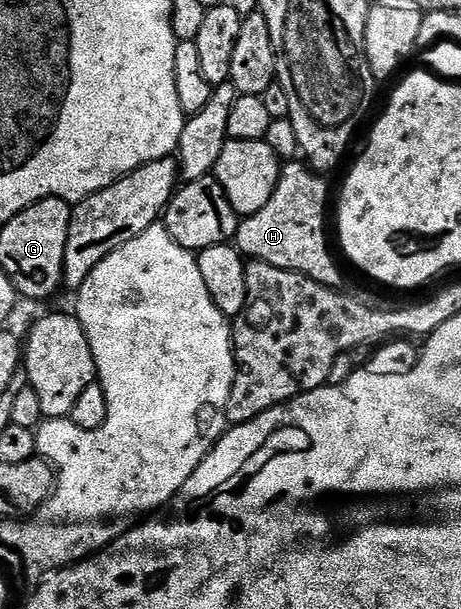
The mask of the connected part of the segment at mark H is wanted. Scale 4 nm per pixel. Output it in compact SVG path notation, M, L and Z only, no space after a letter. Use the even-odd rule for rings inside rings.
M294 159L282 164L281 178L271 199L267 199L267 207L238 224L235 248L246 258L302 273L328 289L340 290L341 269L325 242L325 204L329 201L329 185L324 176L318 175L308 164L301 162L300 165L299 162Z

